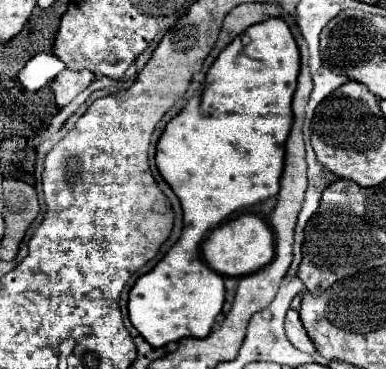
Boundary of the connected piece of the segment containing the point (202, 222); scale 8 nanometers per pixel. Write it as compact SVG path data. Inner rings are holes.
M274 17L256 23L238 35L216 57L206 75L206 85L198 105L186 105L180 115L166 125L158 141L156 167L180 199L184 209L184 231L168 255L150 273L142 275L128 295L130 323L152 347L164 347L166 343L180 341L184 337L210 335L212 325L224 305L224 281L200 259L200 243L208 231L220 225L230 213L278 195L284 167L284 143L292 127L290 103L296 91L298 71L300 51L290 27L282 19Z

